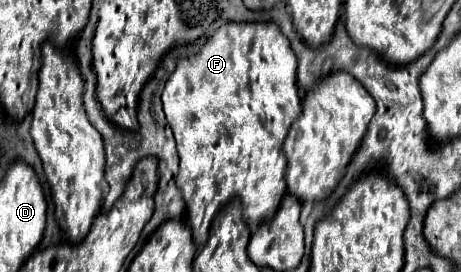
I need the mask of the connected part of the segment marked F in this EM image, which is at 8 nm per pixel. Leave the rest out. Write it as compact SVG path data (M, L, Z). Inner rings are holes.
M224 23L204 47L190 57L180 57L168 79L162 105L166 119L174 131L180 173L176 185L184 197L188 223L196 247L204 247L210 221L216 211L230 199L238 197L244 209L244 219L256 227L280 205L286 193L286 157L282 143L288 127L300 115L300 95L296 87L296 55L276 23Z

